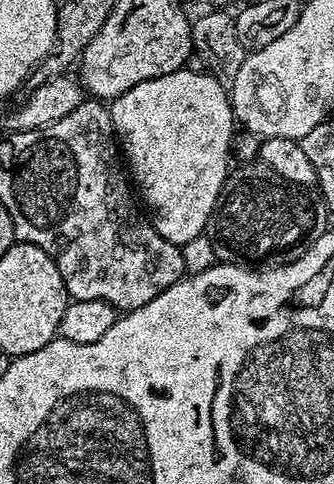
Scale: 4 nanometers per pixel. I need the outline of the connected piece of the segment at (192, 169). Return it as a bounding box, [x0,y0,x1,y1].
[110,71,234,246]

